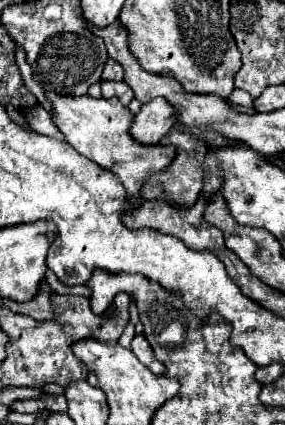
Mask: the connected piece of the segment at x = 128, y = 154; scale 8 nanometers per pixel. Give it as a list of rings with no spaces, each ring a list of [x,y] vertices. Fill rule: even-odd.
[[[46,93],[54,103],[54,123],[64,133],[66,141],[82,153],[86,159],[94,161],[106,171],[112,171],[120,177],[128,199],[132,205],[138,205],[142,199],[142,185],[150,169],[166,169],[176,151],[172,147],[162,145],[142,145],[134,141],[130,135],[130,125],[134,123],[134,113],[124,107],[118,99],[94,99],[90,95],[82,97],[60,97],[54,93]]]

